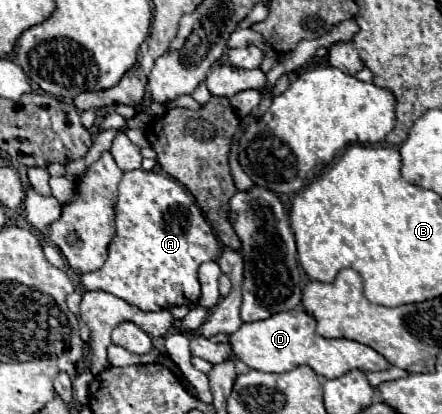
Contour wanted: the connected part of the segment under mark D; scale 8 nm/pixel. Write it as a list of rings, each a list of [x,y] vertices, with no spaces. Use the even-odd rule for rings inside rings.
[[[302,306],[288,312],[278,312],[268,320],[244,322],[234,334],[228,336],[228,340],[234,356],[242,360],[246,366],[260,372],[288,372],[302,364],[308,364],[316,374],[324,378],[338,378],[354,368],[360,368],[364,372],[378,372],[390,366],[386,358],[370,346],[346,338],[332,340],[318,336],[314,316],[308,314]]]

